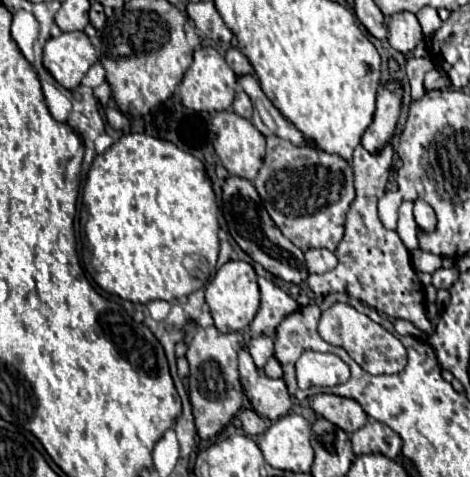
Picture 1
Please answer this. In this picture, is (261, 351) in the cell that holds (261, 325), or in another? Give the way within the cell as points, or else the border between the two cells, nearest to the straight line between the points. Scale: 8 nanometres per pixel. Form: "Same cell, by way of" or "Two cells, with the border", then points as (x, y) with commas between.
Two cells, with the border (249, 339), (255, 339), (264, 335), (274, 335)

